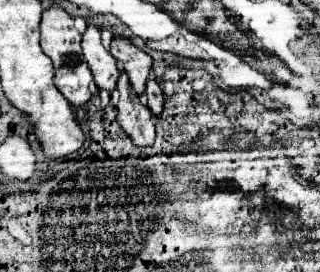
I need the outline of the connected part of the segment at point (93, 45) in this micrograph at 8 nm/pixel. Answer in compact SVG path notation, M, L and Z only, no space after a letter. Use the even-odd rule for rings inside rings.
M88 25L84 37L82 37L82 49L86 63L94 75L94 83L98 89L104 89L108 93L114 91L116 81L118 81L118 69L116 69L116 59L104 49L100 41L100 31L94 25Z

